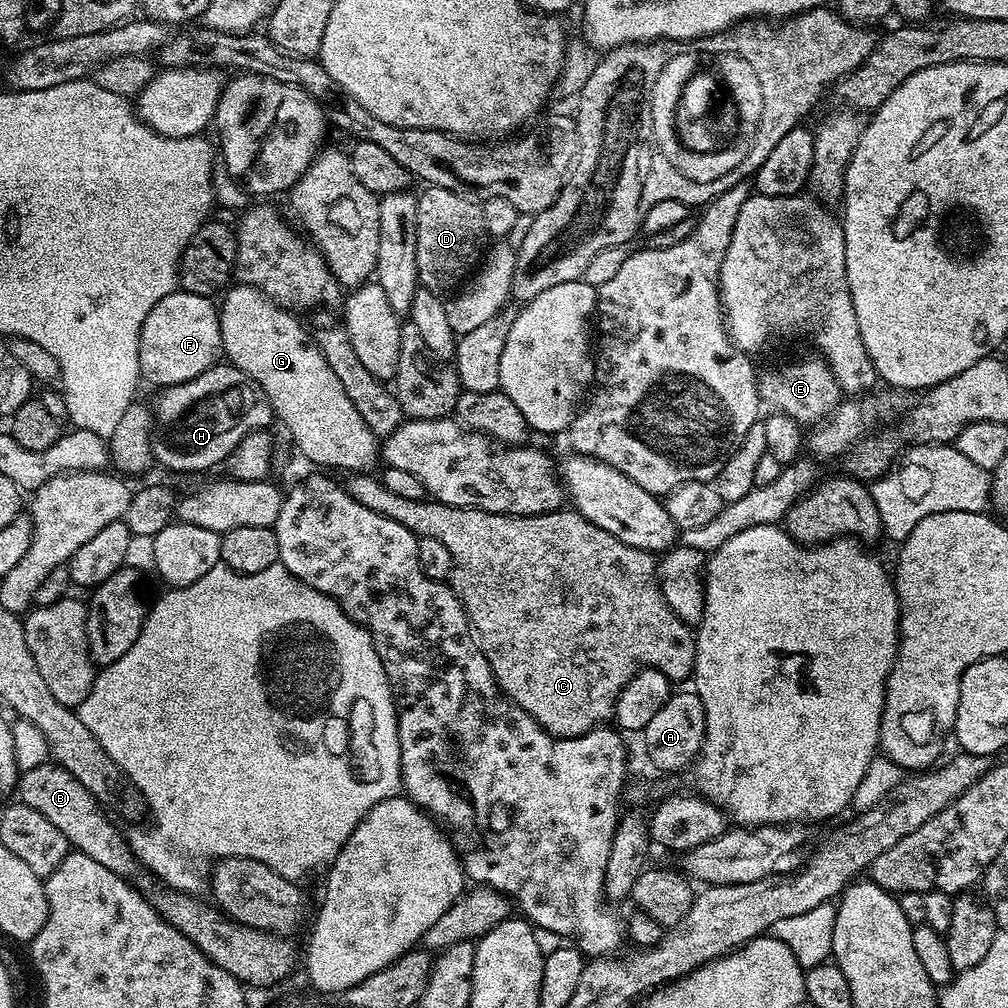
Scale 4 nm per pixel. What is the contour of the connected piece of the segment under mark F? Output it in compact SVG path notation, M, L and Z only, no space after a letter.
M183 290L171 292L150 310L142 324L138 362L145 381L156 384L157 389L169 388L198 378L222 356L220 313L213 297L190 294Z

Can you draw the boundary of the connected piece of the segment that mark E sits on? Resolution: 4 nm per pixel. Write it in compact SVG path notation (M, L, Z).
M816 354L811 355L806 357L805 360L792 360L789 364L780 364L777 368L768 368L765 372L763 369L756 381L756 389L760 392L761 401L767 407L769 404L769 409L772 412L786 414L790 418L794 418L802 426L815 426L827 420L842 399L840 383L834 378L827 360Z

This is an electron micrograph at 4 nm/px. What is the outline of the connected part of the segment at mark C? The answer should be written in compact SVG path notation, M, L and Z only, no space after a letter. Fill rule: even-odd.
M353 472L343 481L344 488L354 498L354 502L362 502L374 514L382 514L394 522L398 522L406 530L410 530L417 538L438 538L450 550L450 558L454 558L454 566L450 577L452 592L462 602L462 606L468 615L468 622L472 625L472 631L479 643L482 654L492 671L492 677L496 679L496 687L503 695L507 696L512 703L530 714L544 727L551 736L581 736L599 728L605 722L613 719L616 711L616 699L622 694L622 690L630 682L630 678L637 676L643 668L653 668L673 682L679 682L693 675L696 666L696 638L693 629L670 610L666 598L660 589L658 579L658 560L655 555L646 550L638 550L618 538L614 534L606 534L594 522L580 515L575 510L557 510L555 512L543 512L537 516L505 516L503 512L483 512L477 508L455 508L449 504L441 504L439 500L425 498L402 498L399 494L393 494L386 490L383 479L372 477L368 472Z

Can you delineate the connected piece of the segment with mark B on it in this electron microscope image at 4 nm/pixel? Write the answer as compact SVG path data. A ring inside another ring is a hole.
M45 762L30 770L21 772L18 777L19 803L38 810L49 822L54 822L62 834L66 834L69 845L75 851L94 858L106 870L114 870L114 874L125 878L133 878L134 884L141 893L147 894L153 910L174 930L186 934L214 966L222 966L226 974L230 974L249 989L271 989L272 984L280 984L289 979L297 971L296 948L289 937L277 936L275 932L264 932L250 926L238 924L221 914L215 907L206 905L195 895L187 892L174 892L164 886L156 886L151 892L154 877L151 872L142 870L142 865L128 847L128 841L114 825L108 821L108 816L100 801L94 799L90 790L74 778L64 768L55 762Z

